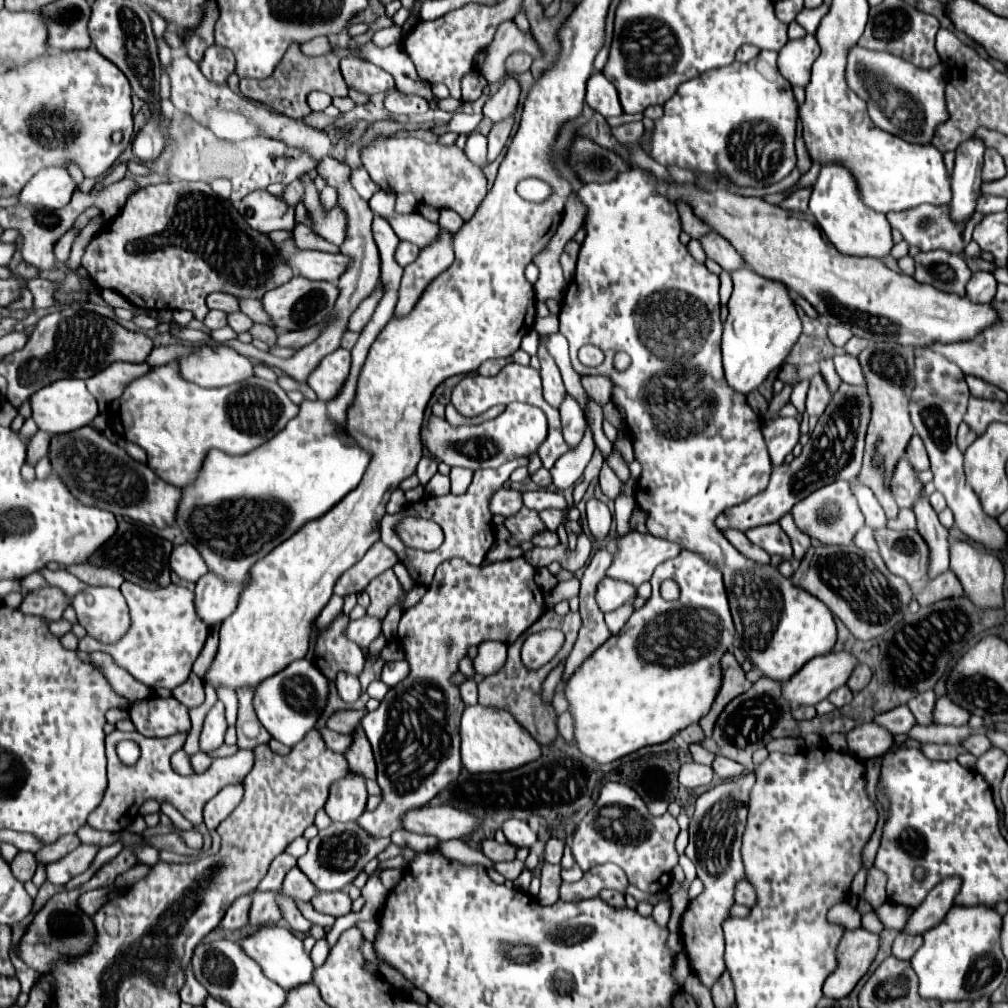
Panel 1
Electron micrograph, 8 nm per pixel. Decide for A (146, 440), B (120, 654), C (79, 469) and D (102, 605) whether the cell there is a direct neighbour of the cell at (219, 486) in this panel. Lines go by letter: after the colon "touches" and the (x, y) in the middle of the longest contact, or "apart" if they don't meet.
A: touches (240, 454)
B: touches (196, 612)
C: touches (178, 506)
D: apart

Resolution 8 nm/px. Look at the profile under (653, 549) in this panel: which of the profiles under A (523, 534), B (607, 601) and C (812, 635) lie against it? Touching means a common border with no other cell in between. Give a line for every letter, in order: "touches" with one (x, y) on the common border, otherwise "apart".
A: apart
B: touches (622, 580)
C: touches (666, 538)

